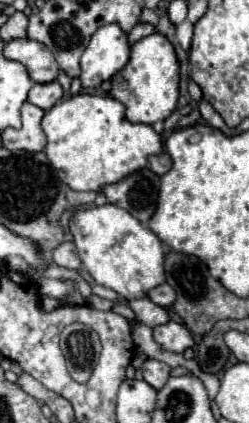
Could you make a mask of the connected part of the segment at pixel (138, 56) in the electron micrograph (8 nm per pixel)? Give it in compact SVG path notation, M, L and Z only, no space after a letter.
M152 33L132 45L132 59L112 77L110 97L126 107L128 121L154 125L156 121L164 121L176 109L178 71L180 67L172 43L164 35Z

